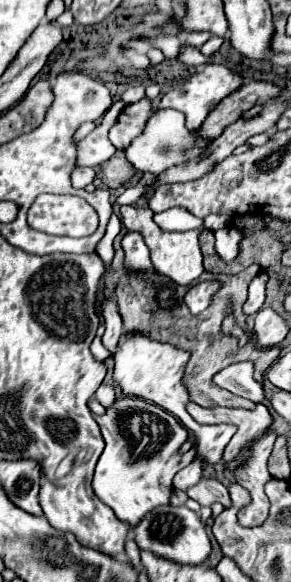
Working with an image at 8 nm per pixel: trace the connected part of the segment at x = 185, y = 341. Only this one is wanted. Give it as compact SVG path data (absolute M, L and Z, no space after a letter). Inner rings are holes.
M249 265L239 275L213 277L213 275L205 273L205 279L219 281L221 289L213 295L211 305L199 315L193 315L183 301L183 295L187 293L187 289L175 285L165 275L159 275L159 273L143 273L143 275L121 273L121 277L119 277L119 285L117 285L115 293L117 293L117 307L119 307L119 315L123 317L125 333L143 333L149 339L155 339L161 343L171 343L179 349L189 349L191 359L187 365L187 385L189 385L191 401L199 403L201 407L215 407L215 405L217 407L243 407L243 409L255 409L257 407L257 403L243 399L243 397L235 397L233 393L217 387L213 383L213 375L219 373L221 369L229 367L231 363L235 363L235 353L239 351L238 340L221 331L225 307L229 305L229 301L233 301L235 318L238 320L238 325L245 329L247 316L243 313L242 306L247 301L249 283L253 281L253 277L259 271L261 271L259 265Z

